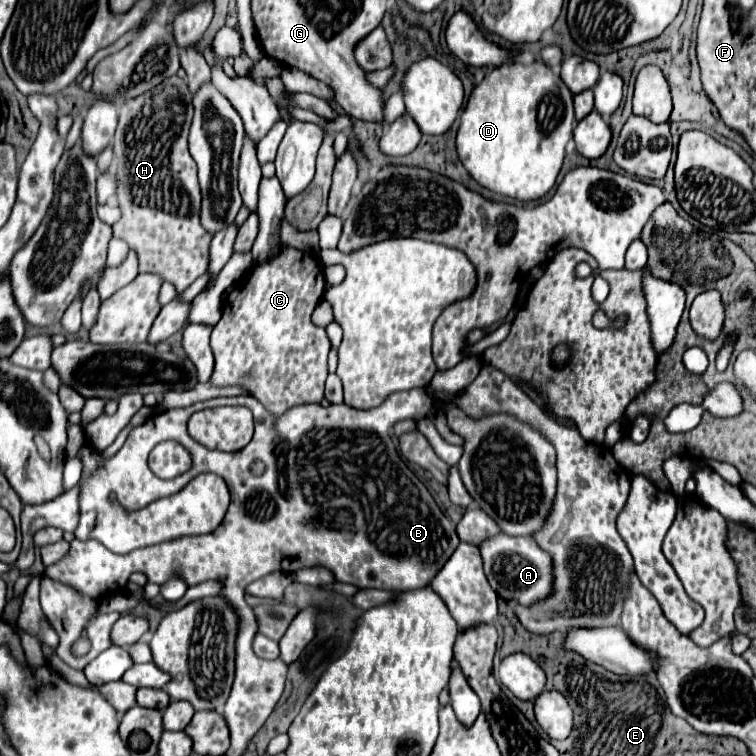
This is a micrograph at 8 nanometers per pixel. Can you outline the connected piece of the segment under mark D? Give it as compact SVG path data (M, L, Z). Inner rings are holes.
M501 64L485 74L463 110L455 136L457 156L465 170L485 190L533 202L545 196L557 180L565 158L565 144L577 126L573 114L573 94L555 84L555 74L543 64Z

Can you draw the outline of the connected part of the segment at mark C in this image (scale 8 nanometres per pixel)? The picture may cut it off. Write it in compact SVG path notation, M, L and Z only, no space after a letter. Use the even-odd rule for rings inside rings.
M283 246L273 260L253 266L225 298L223 316L213 328L215 368L209 384L241 386L273 416L299 404L321 402L331 342L325 328L311 322L311 314L323 290L325 280L317 254Z

